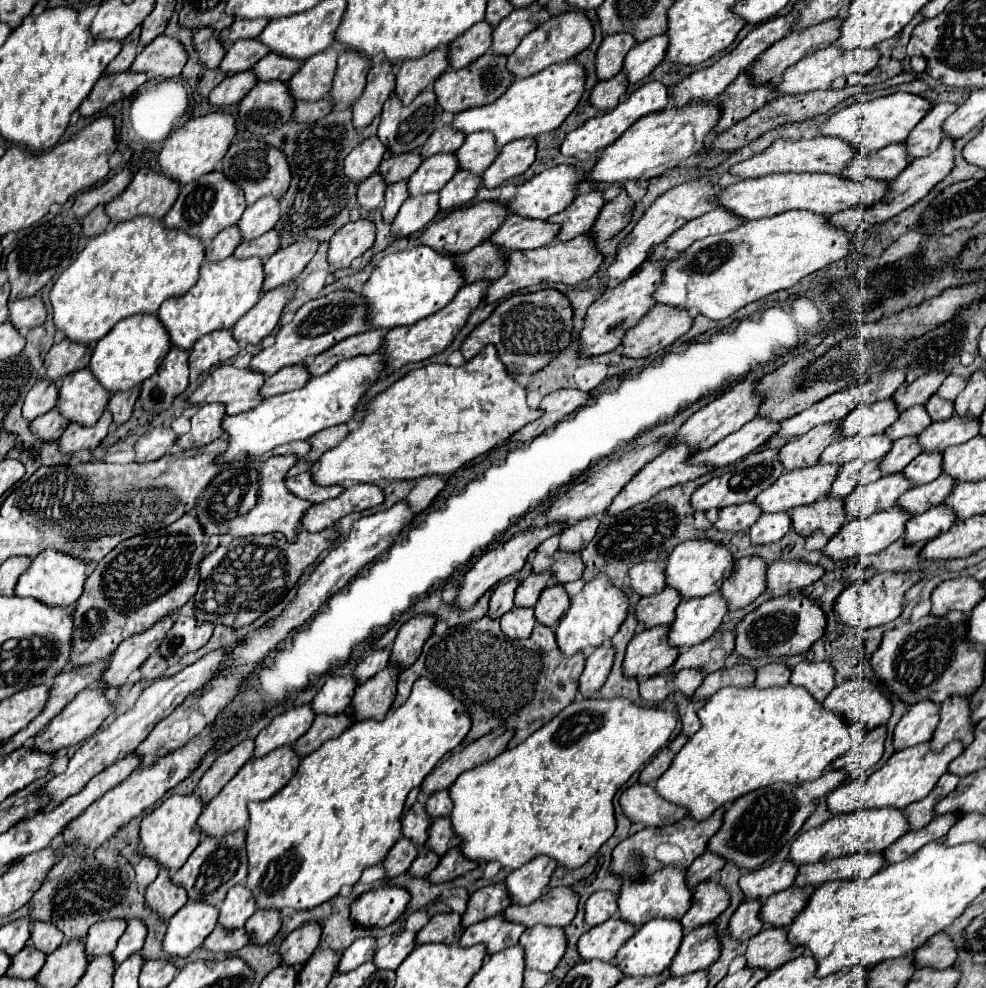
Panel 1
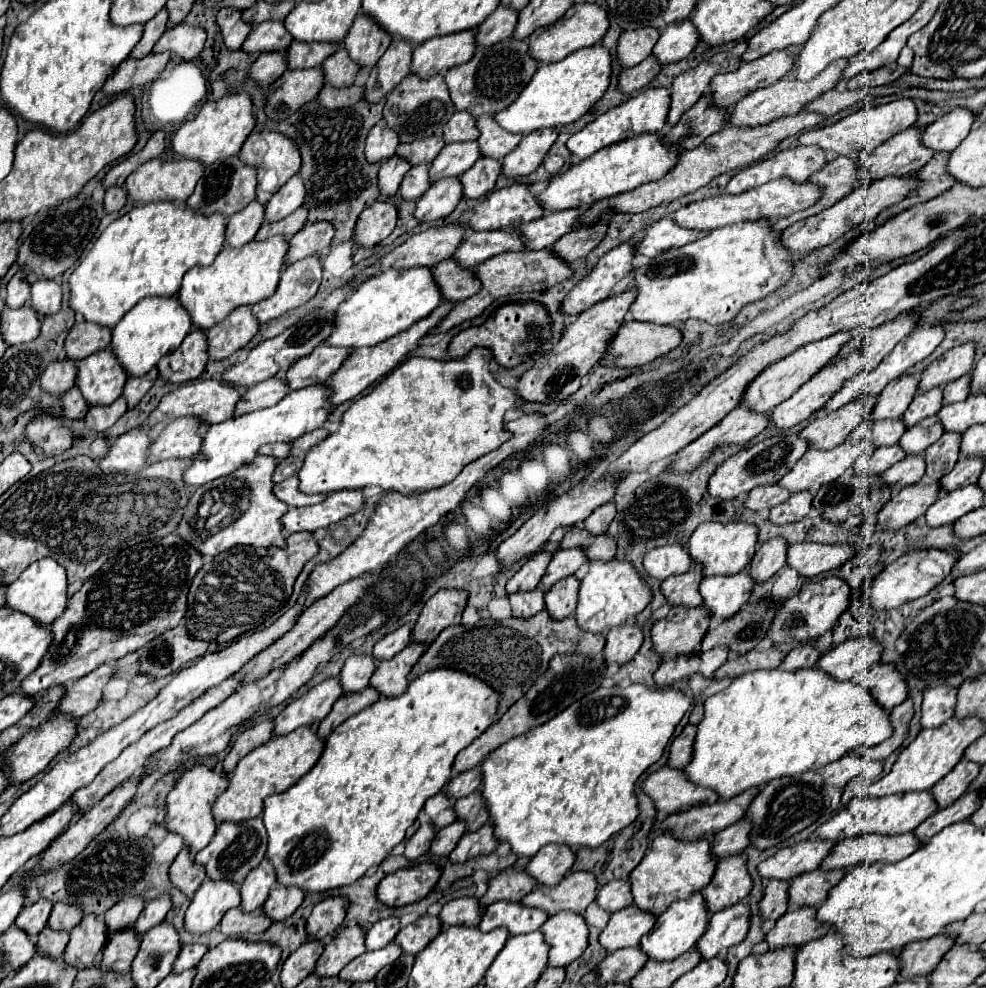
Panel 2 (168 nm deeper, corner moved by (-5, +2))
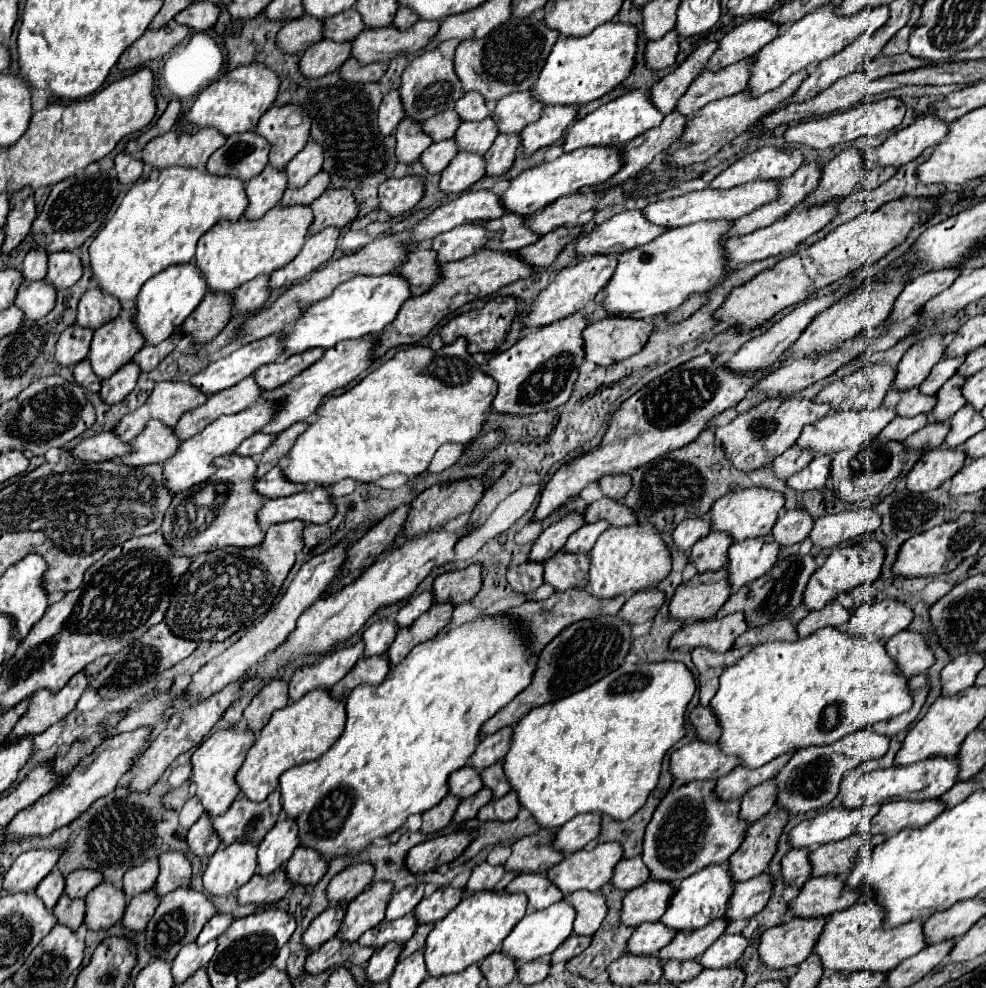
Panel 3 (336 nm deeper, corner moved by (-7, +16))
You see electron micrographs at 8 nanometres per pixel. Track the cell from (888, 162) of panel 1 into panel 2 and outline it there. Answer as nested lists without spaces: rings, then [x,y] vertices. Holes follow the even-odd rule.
[[[838,156],[834,160],[828,160],[826,166],[822,166],[818,174],[812,174],[808,178],[808,182],[820,186],[820,190],[822,190],[820,202],[816,202],[816,206],[810,206],[808,210],[800,210],[796,214],[790,214],[790,216],[774,220],[770,224],[772,230],[782,232],[790,224],[794,224],[798,220],[804,220],[808,216],[818,214],[824,208],[828,208],[828,206],[836,204],[838,200],[842,200],[846,194],[850,194],[852,188],[856,188],[856,184],[858,184],[858,178],[856,178],[856,160],[846,158],[846,156]]]

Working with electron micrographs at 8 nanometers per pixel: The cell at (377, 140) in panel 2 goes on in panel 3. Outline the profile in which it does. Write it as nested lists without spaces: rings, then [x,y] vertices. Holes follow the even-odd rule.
[[[398,90],[388,92],[382,100],[382,104],[380,104],[380,110],[378,110],[378,130],[380,130],[380,134],[390,136],[404,116],[406,114],[402,112],[402,102],[398,100]]]

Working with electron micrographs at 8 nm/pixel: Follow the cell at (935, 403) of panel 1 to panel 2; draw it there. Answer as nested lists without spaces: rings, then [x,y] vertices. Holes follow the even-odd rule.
[[[962,376],[950,384],[944,386],[944,404],[954,404],[962,402],[970,394],[970,376]]]

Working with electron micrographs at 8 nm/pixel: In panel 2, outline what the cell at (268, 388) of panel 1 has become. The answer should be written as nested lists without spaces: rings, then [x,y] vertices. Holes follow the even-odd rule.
[[[268,378],[268,380],[260,382],[260,384],[256,384],[256,386],[252,386],[252,388],[248,388],[244,392],[244,396],[236,404],[234,418],[244,416],[244,414],[248,414],[252,410],[274,406],[286,394],[288,394],[288,384],[284,386],[284,382],[280,378]]]

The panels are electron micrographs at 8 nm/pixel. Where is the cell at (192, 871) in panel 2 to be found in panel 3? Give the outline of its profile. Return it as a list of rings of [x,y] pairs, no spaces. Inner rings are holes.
[[[202,814],[198,818],[198,822],[188,830],[186,842],[188,842],[190,854],[194,854],[200,860],[206,860],[216,852],[220,842],[218,842],[218,836],[214,836],[214,828],[210,828],[210,816]]]

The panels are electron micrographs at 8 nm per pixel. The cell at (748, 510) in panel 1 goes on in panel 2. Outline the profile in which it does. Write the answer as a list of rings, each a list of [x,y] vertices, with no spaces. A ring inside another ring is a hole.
[[[772,484],[772,486],[758,486],[756,490],[750,492],[748,500],[746,500],[746,508],[750,510],[756,510],[760,514],[768,514],[768,510],[776,504],[782,504],[784,500],[790,498],[790,490],[784,490],[782,486],[778,484]]]

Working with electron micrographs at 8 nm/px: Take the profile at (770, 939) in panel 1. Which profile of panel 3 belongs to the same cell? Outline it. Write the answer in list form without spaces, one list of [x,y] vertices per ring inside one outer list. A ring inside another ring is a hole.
[[[838,876],[810,878],[800,894],[788,904],[796,918],[828,918],[834,912],[850,908],[858,900],[856,892],[846,892]]]

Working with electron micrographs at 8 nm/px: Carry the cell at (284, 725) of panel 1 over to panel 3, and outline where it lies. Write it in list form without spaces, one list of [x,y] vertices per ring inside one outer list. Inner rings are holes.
[[[356,642],[354,646],[340,648],[340,650],[334,650],[326,656],[322,656],[310,668],[296,670],[296,674],[288,686],[290,702],[300,700],[302,696],[306,696],[308,692],[312,692],[316,688],[332,690],[334,684],[338,684],[354,668],[354,664],[360,658],[362,658],[362,642]]]

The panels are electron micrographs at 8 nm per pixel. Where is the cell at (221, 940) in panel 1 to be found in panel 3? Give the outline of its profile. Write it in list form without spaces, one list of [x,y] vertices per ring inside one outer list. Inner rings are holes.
[[[280,868],[278,872],[274,872],[274,874],[266,876],[266,878],[254,874],[252,880],[238,890],[236,900],[242,906],[246,906],[246,904],[264,906],[264,904],[278,902],[288,890],[290,890],[290,884],[288,884],[288,880],[284,876],[284,868]]]

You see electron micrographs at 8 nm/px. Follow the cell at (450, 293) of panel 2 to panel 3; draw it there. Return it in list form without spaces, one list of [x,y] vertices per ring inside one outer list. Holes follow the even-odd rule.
[[[416,246],[416,250],[408,254],[406,264],[398,272],[406,274],[406,278],[410,280],[410,290],[414,290],[414,296],[428,292],[442,278],[438,254],[426,246]]]

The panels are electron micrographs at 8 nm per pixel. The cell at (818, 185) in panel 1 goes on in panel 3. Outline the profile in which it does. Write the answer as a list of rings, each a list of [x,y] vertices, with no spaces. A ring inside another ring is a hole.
[[[754,180],[746,182],[742,186],[730,188],[730,190],[714,190],[714,188],[704,188],[698,192],[690,192],[678,198],[670,200],[658,200],[650,206],[644,208],[646,218],[654,224],[668,226],[668,228],[678,228],[678,226],[688,226],[700,220],[716,220],[716,218],[730,218],[736,220],[738,216],[744,216],[748,212],[754,212],[756,208],[770,204],[772,200],[778,200],[780,196],[780,184],[778,180]]]

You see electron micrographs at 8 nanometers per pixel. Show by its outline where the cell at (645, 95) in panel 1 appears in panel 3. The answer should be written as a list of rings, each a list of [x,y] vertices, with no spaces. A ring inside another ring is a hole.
[[[630,90],[622,96],[618,96],[616,100],[610,100],[608,104],[600,106],[598,110],[594,110],[592,114],[588,114],[582,120],[576,120],[566,134],[566,142],[564,142],[564,150],[572,152],[576,148],[584,148],[584,146],[604,146],[604,144],[624,144],[636,136],[640,136],[642,132],[658,126],[662,122],[662,112],[652,104],[650,100],[650,92],[648,90]]]

